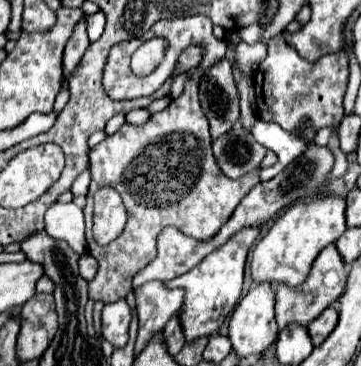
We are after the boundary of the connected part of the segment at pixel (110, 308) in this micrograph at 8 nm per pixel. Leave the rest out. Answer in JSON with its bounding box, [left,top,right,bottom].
[102,299,132,347]

